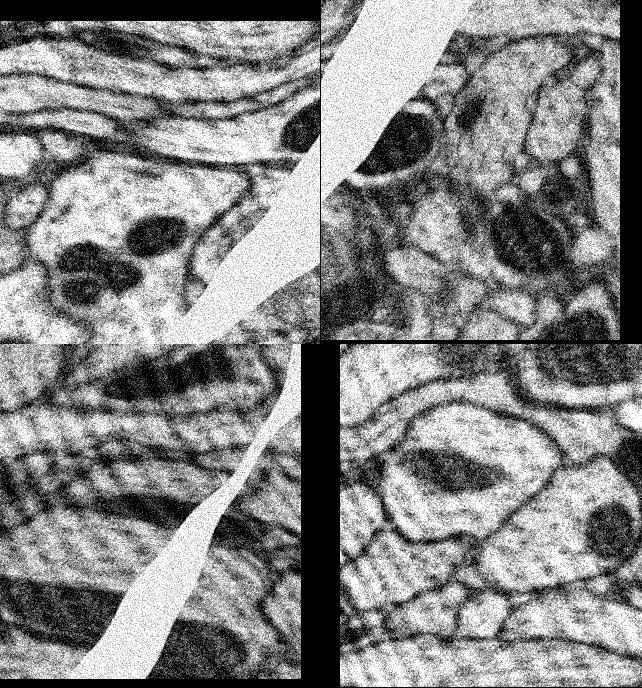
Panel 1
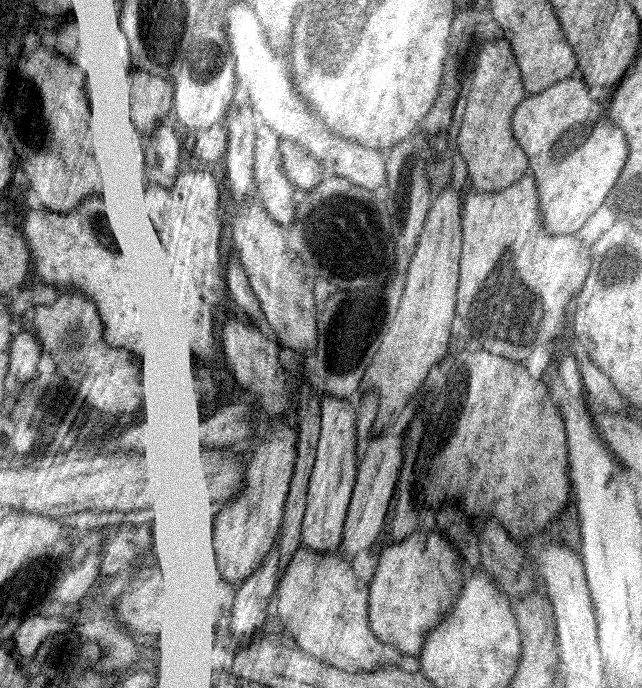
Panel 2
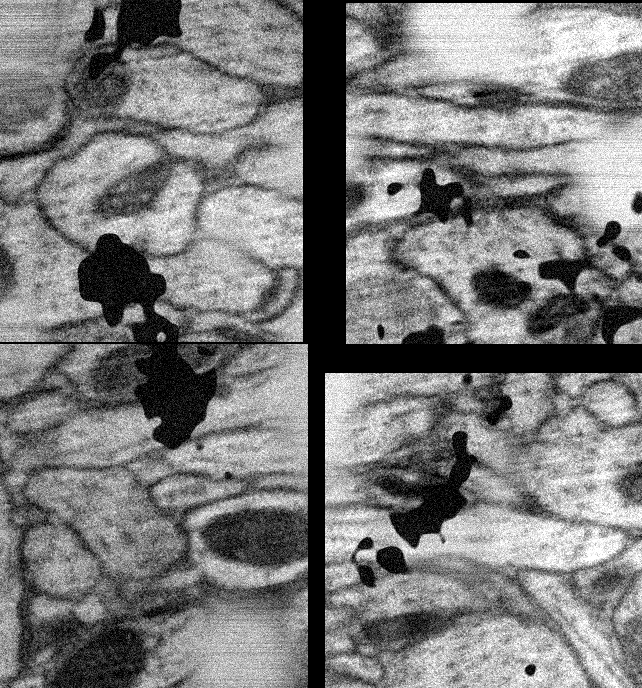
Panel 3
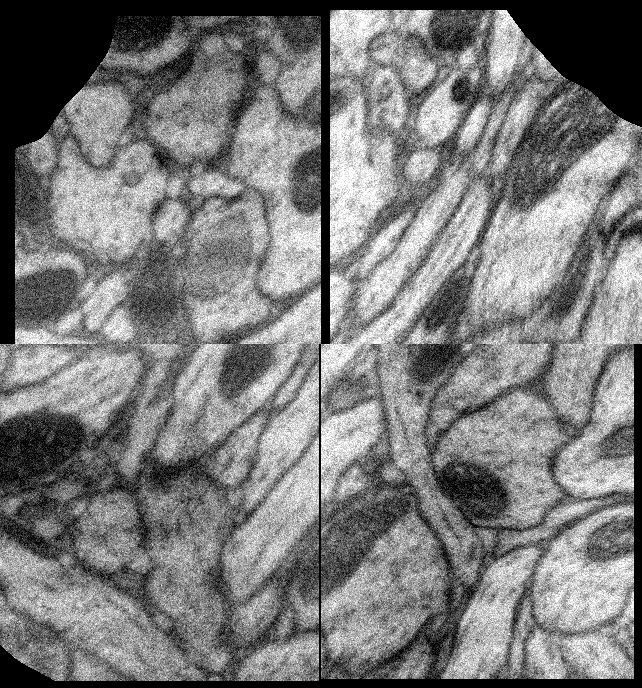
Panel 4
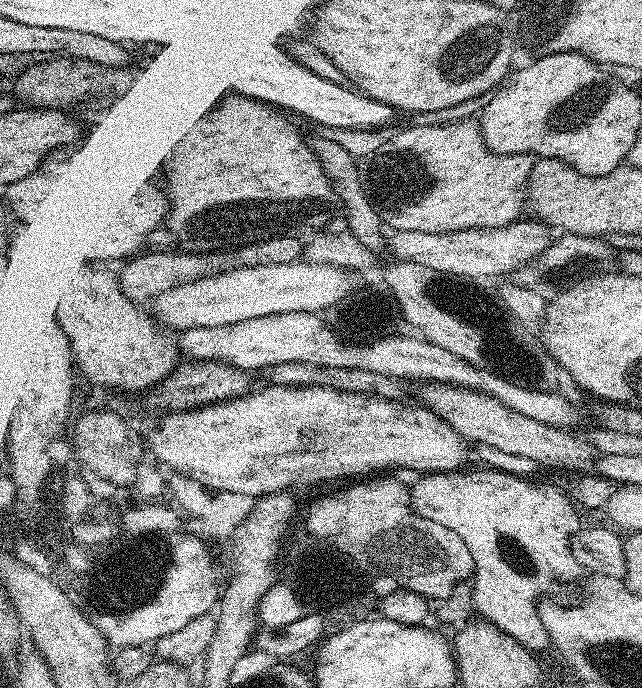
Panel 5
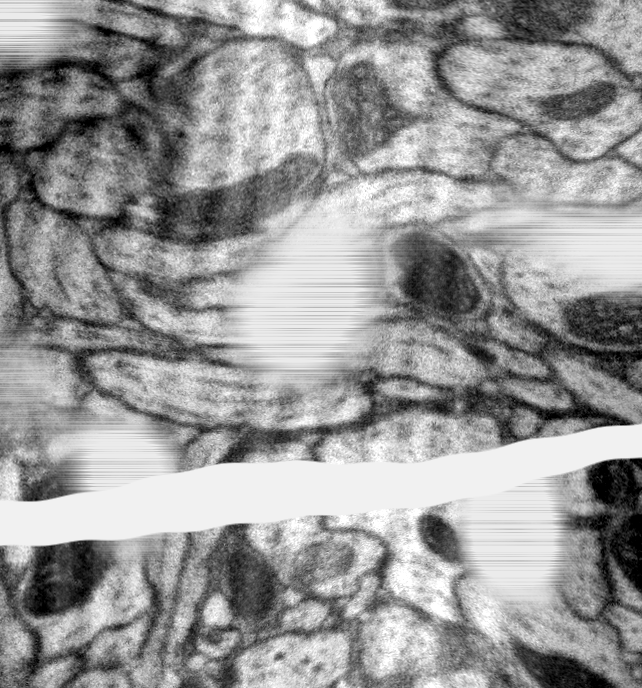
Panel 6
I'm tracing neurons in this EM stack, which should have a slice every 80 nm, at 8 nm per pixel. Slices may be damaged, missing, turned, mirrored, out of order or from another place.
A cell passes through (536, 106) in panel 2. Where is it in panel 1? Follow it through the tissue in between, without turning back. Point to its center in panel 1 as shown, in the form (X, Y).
(457, 472)

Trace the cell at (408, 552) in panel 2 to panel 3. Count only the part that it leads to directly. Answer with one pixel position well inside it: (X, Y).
(7, 358)

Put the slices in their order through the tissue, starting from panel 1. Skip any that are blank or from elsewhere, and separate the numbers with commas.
1, 3, 4, 5, 6, 2

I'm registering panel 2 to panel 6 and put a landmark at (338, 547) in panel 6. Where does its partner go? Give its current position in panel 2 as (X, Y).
(88, 320)

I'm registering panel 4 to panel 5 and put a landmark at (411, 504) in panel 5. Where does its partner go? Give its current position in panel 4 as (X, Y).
(249, 292)

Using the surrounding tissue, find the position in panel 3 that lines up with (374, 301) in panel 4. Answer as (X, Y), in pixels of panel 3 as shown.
(446, 154)

